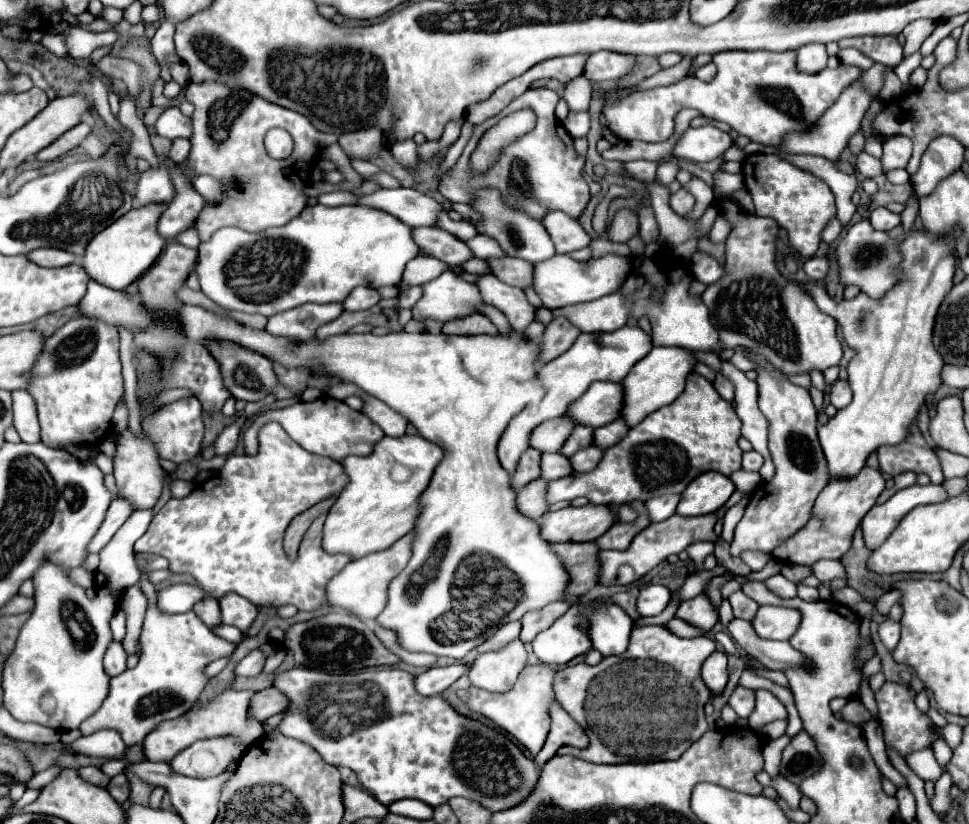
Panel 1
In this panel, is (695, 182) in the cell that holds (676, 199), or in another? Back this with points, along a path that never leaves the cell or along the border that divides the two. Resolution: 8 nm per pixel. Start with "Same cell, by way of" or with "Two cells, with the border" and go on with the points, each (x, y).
Two cells, with the border (683, 187), (684, 189), (688, 190), (688, 192), (690, 192), (692, 196), (694, 196), (696, 202), (693, 211), (686, 217)

